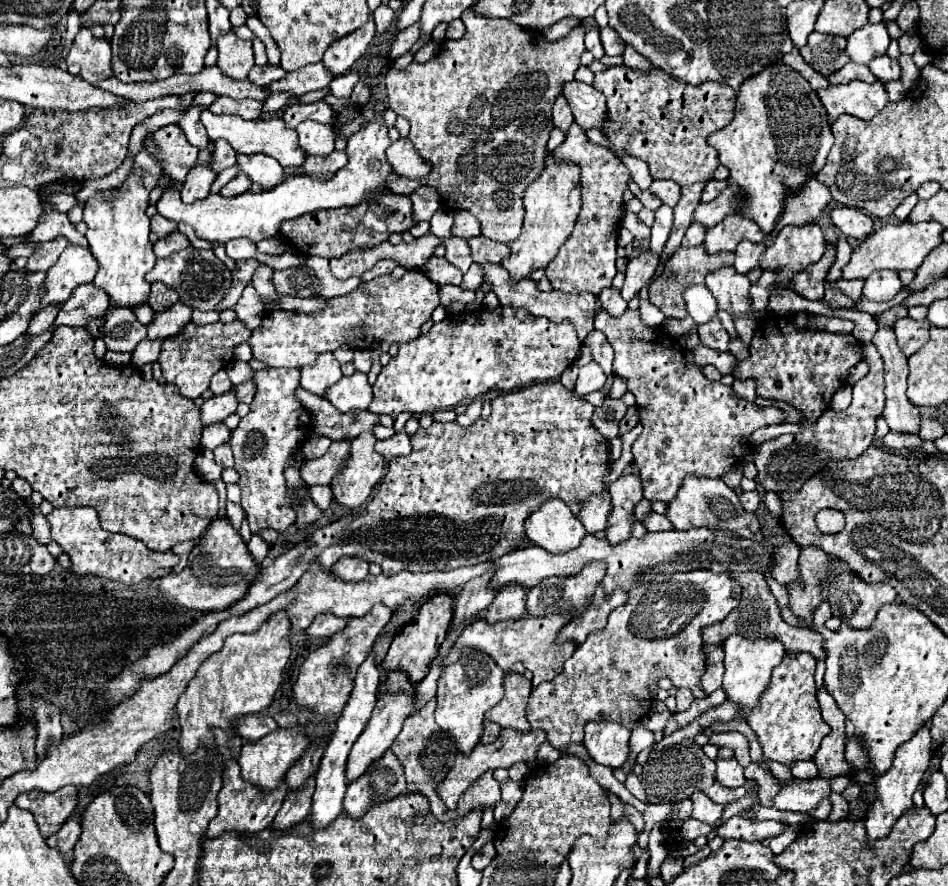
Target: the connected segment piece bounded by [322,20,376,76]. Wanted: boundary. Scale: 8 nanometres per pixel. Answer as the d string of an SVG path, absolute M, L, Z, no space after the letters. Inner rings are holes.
M370 20L360 32L352 32L352 36L344 36L344 40L336 40L336 44L330 44L324 52L322 64L332 76L340 76L350 70L350 66L366 52L368 44L374 38L374 20Z

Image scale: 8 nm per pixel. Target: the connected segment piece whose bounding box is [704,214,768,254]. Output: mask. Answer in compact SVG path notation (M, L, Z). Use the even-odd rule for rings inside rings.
M734 214L734 216L728 216L724 222L716 224L714 228L708 228L704 246L708 248L708 252L716 254L720 250L734 250L736 244L742 240L764 242L766 238L768 234L762 232L752 218Z

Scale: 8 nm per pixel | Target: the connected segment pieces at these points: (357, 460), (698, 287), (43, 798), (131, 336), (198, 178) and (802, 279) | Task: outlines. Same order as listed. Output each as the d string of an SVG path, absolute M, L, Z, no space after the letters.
M362 432L350 446L350 458L332 480L334 498L346 508L362 506L384 470L384 458L374 450L374 434Z
M692 284L684 290L684 304L688 314L694 318L696 324L704 324L708 322L716 312L716 300L714 296L708 292L706 284Z
M64 786L52 794L48 794L48 792L22 792L16 798L16 804L34 814L42 836L50 836L74 812L74 808L78 804L78 792L76 792L76 786Z
M114 308L106 312L106 322L102 330L102 338L108 350L118 352L132 352L140 340L146 338L146 326L140 324L132 310L128 308Z
M196 166L188 174L188 178L186 178L184 186L182 186L182 200L186 204L192 204L192 202L208 196L210 186L212 186L214 180L216 180L216 174L210 170L210 166Z
M826 246L824 256L816 264L810 264L804 272L800 272L800 274L794 276L792 290L796 294L800 294L802 298L822 300L824 298L824 278L828 274L830 266L834 264L834 258L836 258L834 248L832 246Z

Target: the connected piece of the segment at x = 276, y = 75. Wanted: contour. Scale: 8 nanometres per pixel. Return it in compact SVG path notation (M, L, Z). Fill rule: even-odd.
M254 66L248 74L248 80L256 86L266 86L268 82L274 82L274 80L280 80L280 76L284 76L286 72L280 68L280 66L266 66L266 68L260 68L260 66Z

